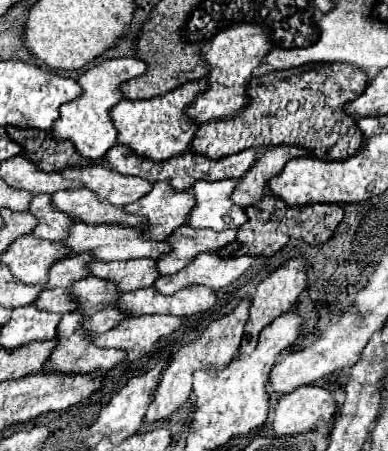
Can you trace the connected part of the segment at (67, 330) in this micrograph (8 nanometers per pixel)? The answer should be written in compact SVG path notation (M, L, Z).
M78 311L66 313L58 325L58 333L56 333L56 349L52 351L52 355L46 359L44 363L44 373L58 373L58 375L72 375L72 373L94 373L94 371L102 371L106 373L108 369L112 369L114 365L118 365L120 361L124 361L122 351L114 351L114 349L96 349L90 343L90 333L82 331L80 327L80 319L82 315L78 315Z

